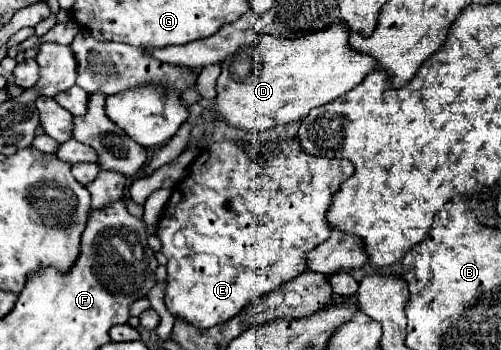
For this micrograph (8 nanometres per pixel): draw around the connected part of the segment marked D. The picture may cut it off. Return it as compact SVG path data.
M343 23L297 39L263 35L257 47L243 47L223 61L215 85L215 113L229 127L247 133L301 121L311 109L345 95L373 71L375 59L353 51L347 39L349 31Z

